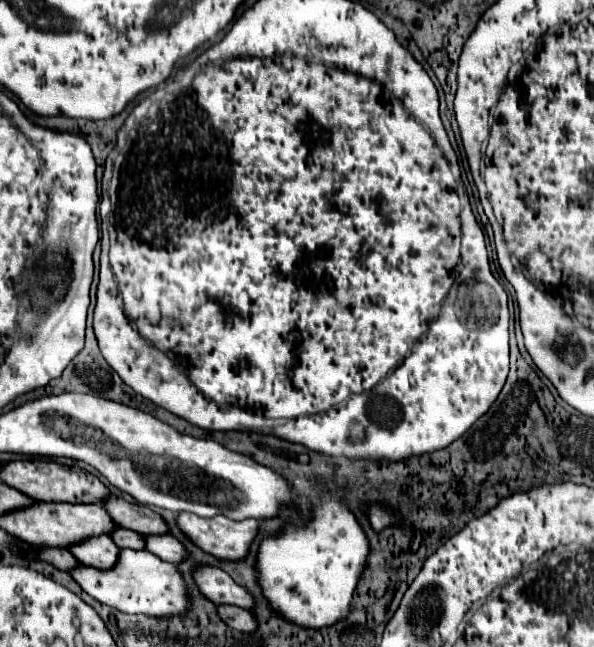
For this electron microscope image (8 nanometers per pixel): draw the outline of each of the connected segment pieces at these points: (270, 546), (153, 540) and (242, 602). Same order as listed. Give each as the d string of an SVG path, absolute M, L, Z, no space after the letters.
M320 498L310 524L286 526L280 536L266 538L258 550L260 586L274 610L304 628L324 628L350 612L350 596L364 570L368 540L354 514L336 498Z
M170 534L146 536L146 548L152 554L158 554L158 558L162 558L166 562L174 562L174 564L180 564L188 558L188 550L184 548L184 544Z
M200 566L196 572L196 584L204 596L214 604L234 604L246 610L254 608L254 596L240 584L236 584L226 572L212 566Z

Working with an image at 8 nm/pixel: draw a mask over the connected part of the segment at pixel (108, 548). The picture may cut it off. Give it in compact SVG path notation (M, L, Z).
M96 536L82 544L70 548L70 552L82 560L82 564L92 568L114 568L114 560L118 560L120 548L114 544L110 536Z

